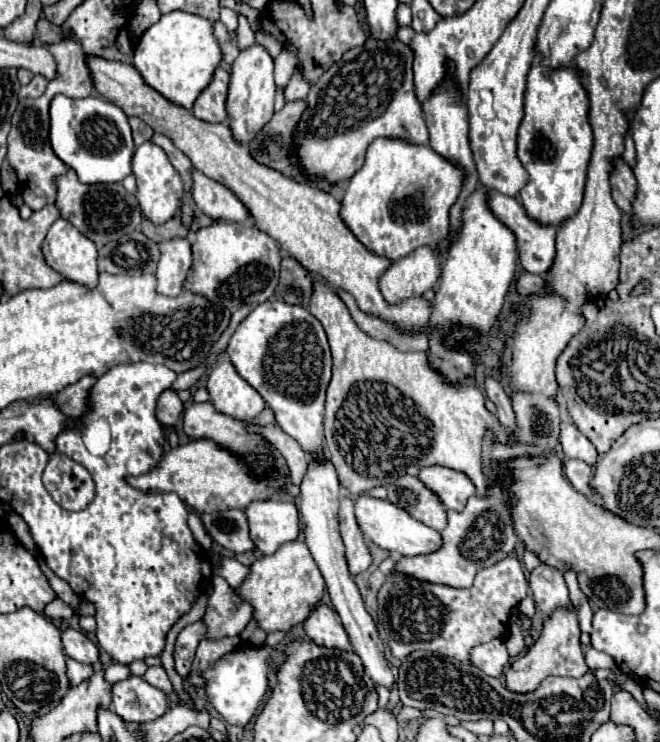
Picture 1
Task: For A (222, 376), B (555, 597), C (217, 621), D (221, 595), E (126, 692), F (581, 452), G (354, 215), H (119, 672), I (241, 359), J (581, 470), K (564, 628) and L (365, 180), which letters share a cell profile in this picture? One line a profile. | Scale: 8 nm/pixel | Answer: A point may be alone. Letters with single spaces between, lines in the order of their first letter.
A
B
C D
E
F
G L
H
I
J
K

